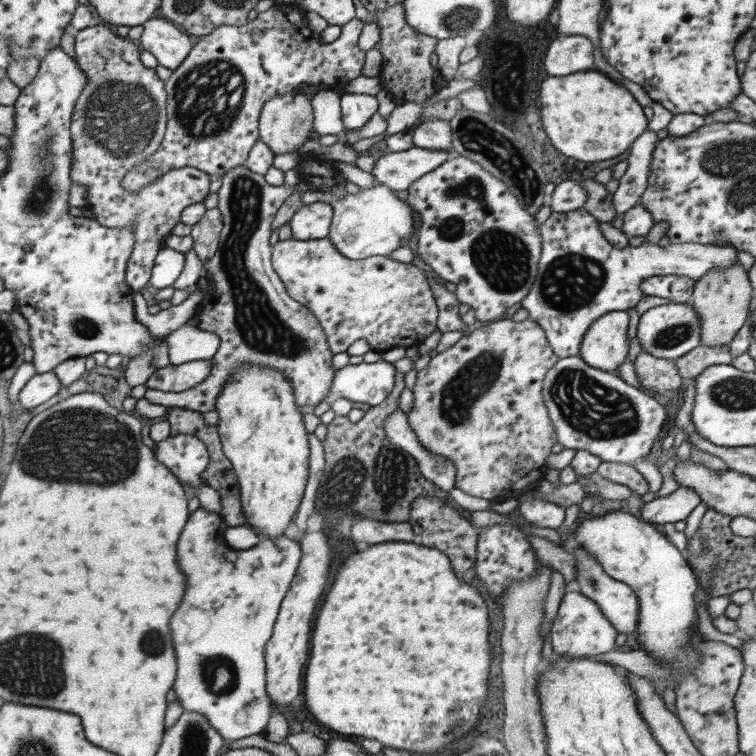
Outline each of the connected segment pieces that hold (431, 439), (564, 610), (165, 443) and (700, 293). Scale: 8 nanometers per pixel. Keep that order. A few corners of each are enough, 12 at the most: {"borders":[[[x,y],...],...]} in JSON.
{"borders":[[[526,318],[416,372],[408,425],[490,502],[538,488],[558,361]],[[572,587],[550,638],[557,657],[615,649],[616,630]],[[177,434],[155,443],[155,458],[180,484],[198,487],[204,442]],[[736,261],[695,280],[688,304],[700,345],[728,344],[751,286]]]}

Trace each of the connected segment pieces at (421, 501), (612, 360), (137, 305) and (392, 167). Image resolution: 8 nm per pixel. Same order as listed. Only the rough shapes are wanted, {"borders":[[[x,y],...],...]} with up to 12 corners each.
{"borders":[[[434,496],[407,522],[416,540],[447,552],[455,574],[474,564],[479,528]],[[629,313],[601,314],[583,333],[578,356],[617,374],[627,356]],[[193,285],[175,306],[147,313],[139,291],[134,316],[152,338],[165,337],[199,311],[202,288]],[[417,147],[385,152],[369,174],[404,193],[415,180],[456,155]]]}

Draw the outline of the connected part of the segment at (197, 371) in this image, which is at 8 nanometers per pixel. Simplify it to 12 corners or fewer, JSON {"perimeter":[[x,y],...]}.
{"perimeter":[[212,360],[156,368],[143,384],[188,390],[209,376]]}

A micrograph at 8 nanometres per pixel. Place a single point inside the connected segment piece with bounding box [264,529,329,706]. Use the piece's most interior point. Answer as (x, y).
(285, 654)

